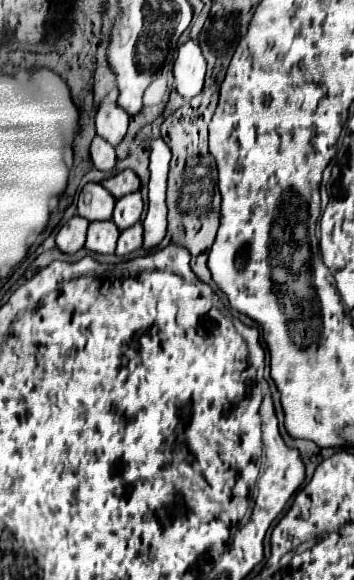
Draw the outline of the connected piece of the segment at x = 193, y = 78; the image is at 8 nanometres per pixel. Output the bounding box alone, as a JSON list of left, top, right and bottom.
[172,41,206,99]

